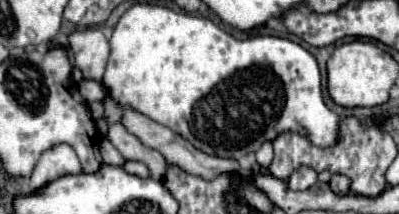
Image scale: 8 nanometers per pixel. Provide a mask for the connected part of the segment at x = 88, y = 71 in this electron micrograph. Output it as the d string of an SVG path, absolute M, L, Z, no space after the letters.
M91 28L85 32L73 32L69 36L69 42L75 54L75 66L83 72L83 78L101 82L105 60L109 56L107 38L99 32L99 28Z

